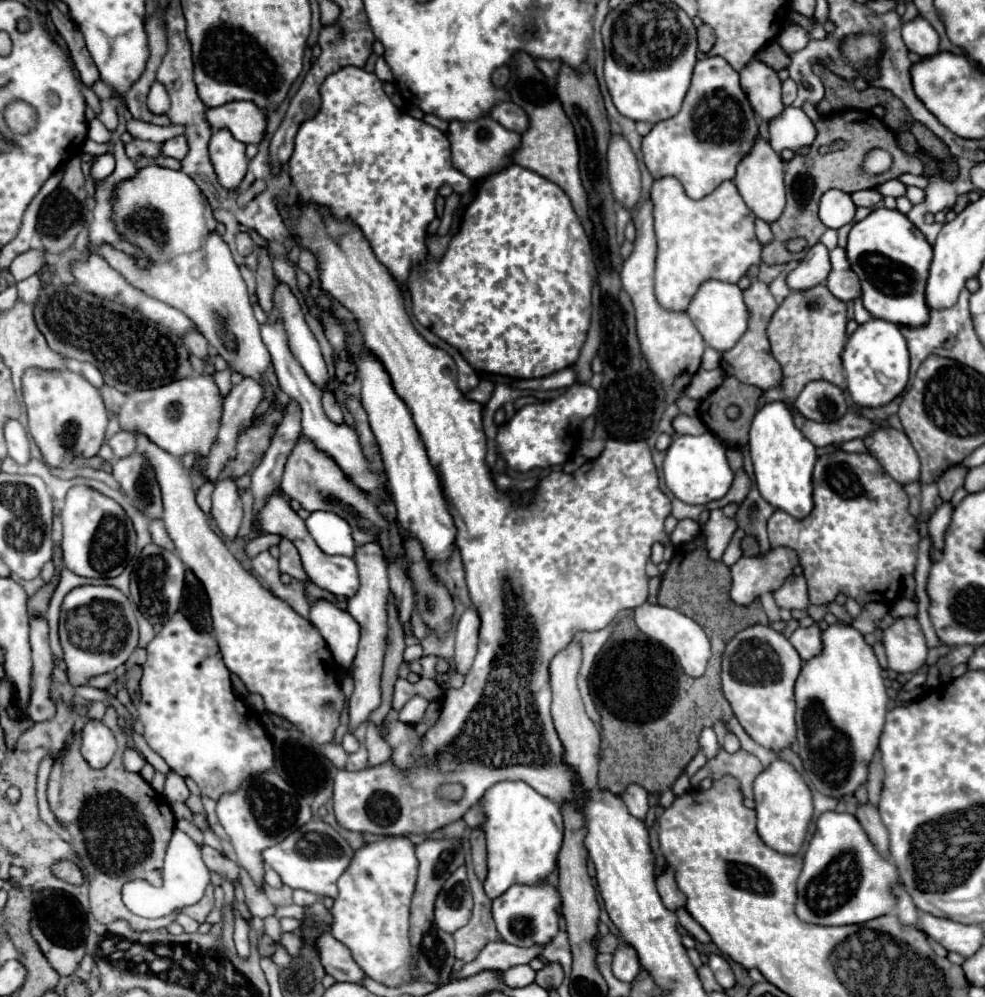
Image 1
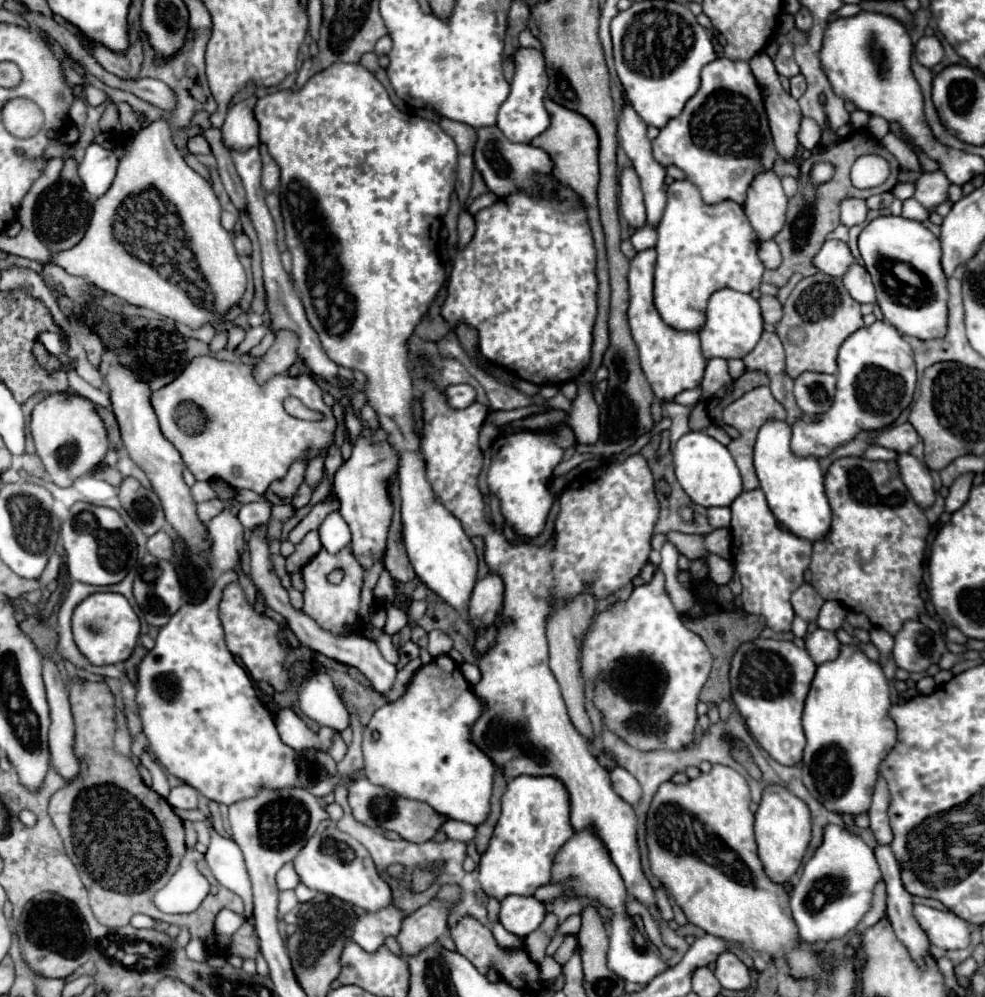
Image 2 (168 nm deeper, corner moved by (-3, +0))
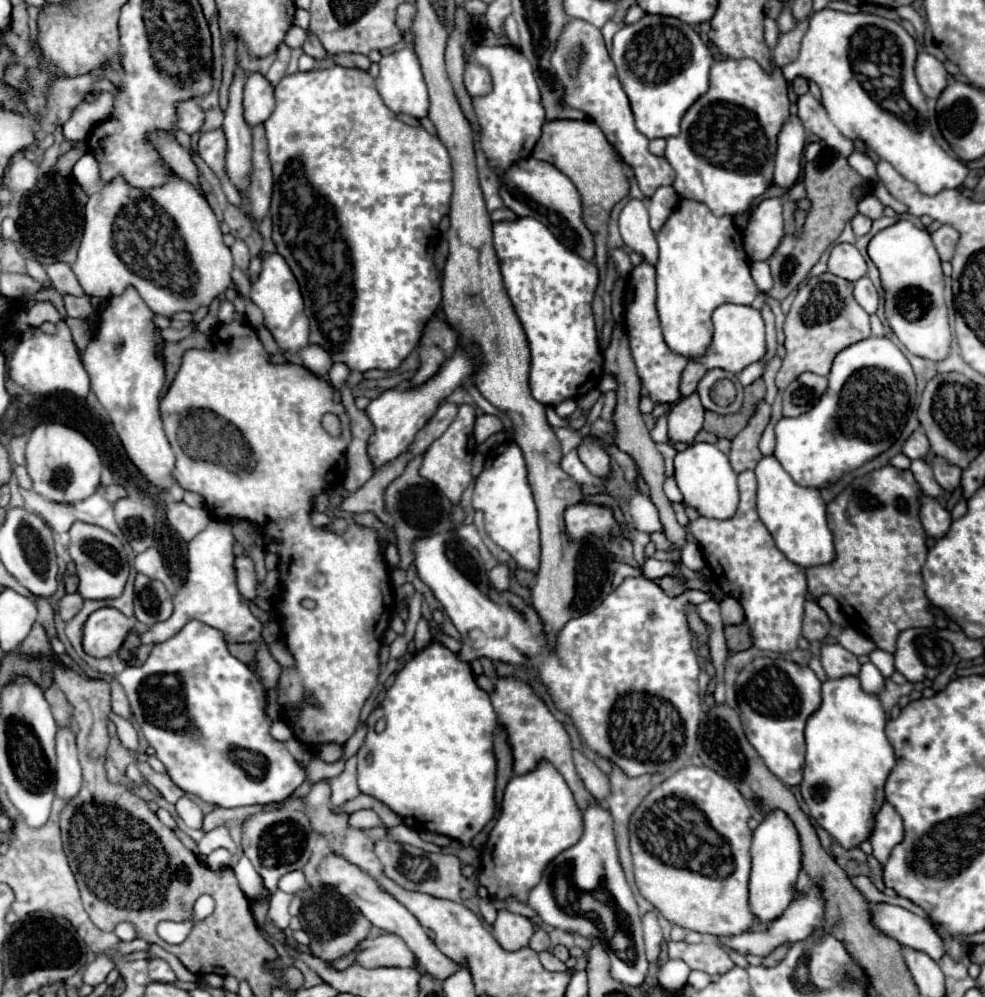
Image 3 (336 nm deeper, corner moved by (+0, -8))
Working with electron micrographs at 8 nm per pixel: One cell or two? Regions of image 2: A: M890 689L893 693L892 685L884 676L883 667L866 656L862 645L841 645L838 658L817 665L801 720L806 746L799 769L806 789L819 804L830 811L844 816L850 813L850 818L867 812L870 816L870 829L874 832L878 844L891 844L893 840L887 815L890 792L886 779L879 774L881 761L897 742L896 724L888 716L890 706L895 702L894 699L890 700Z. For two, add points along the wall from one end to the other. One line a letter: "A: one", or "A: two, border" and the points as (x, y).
A: two, border (879, 774), (872, 789), (867, 811)

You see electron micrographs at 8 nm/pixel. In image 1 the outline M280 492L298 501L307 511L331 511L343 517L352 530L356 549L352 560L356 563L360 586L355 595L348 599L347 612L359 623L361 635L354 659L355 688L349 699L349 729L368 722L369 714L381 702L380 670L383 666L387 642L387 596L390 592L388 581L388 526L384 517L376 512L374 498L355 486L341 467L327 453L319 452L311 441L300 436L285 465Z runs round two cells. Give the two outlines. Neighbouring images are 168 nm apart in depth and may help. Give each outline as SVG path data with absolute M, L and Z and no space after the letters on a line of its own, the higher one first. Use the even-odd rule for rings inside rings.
M300 436L291 456L285 465L281 480L280 492L298 501L301 508L307 511L331 511L343 517L352 530L356 545L364 545L364 542L378 542L382 545L384 557L390 556L390 542L388 541L388 526L384 517L376 512L374 498L367 492L355 486L341 467L337 465L327 453L319 452L311 441L304 440Z
M364 542L364 545L357 545L352 560L356 563L360 586L357 593L348 599L347 612L359 623L361 635L353 664L355 688L348 703L349 729L368 722L369 714L381 702L380 670L387 642L387 596L390 592L388 560L380 543Z

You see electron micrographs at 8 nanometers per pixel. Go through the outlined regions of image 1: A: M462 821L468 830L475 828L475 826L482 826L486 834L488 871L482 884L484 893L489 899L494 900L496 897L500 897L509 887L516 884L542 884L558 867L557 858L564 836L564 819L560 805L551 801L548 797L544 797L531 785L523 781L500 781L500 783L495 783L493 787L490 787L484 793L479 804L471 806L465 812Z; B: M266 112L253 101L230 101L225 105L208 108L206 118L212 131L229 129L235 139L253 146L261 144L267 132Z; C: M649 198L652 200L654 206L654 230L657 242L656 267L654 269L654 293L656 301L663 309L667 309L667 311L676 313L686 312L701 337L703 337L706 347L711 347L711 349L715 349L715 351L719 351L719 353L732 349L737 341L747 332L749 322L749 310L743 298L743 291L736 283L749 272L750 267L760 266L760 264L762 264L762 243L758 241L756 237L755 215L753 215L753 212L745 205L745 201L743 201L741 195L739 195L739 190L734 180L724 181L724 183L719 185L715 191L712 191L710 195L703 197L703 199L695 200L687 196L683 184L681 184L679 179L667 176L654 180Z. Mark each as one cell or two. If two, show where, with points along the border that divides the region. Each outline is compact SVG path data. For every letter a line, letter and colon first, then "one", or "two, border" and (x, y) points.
A: one
B: one
C: two, border (735, 284), (713, 278), (705, 280), (692, 296), (685, 309), (686, 311)

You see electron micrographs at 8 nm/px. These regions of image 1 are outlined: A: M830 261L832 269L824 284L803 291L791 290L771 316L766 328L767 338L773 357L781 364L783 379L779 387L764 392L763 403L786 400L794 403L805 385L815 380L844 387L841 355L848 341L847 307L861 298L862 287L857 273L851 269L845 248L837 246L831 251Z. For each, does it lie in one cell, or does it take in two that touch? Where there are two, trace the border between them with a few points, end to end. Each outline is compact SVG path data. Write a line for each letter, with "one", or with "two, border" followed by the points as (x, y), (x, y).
A: two, border (826, 283), (826, 286), (836, 296), (849, 303)

